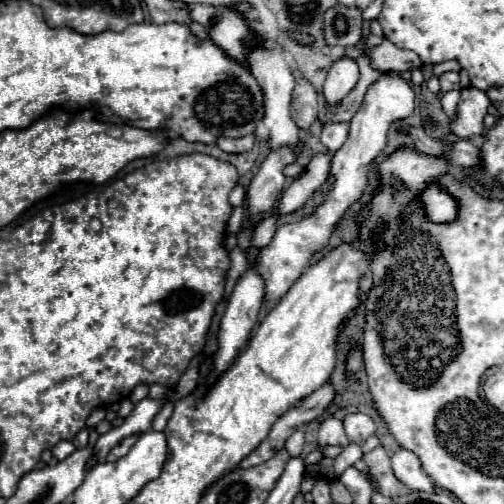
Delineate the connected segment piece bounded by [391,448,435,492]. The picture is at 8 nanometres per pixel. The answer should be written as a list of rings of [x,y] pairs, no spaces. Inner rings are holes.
[[[399,448],[393,456],[391,456],[391,462],[393,462],[393,472],[395,476],[407,484],[409,488],[413,490],[423,490],[423,492],[435,492],[435,482],[425,474],[425,470],[421,468],[421,462],[419,458],[405,450],[405,448]]]

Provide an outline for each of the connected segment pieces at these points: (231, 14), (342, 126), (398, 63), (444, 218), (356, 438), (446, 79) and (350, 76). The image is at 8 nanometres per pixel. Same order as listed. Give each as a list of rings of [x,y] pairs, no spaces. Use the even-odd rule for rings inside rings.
[[[221,10],[217,16],[217,22],[213,24],[211,30],[211,40],[223,48],[231,58],[235,58],[237,62],[245,64],[245,56],[247,56],[247,48],[243,44],[243,38],[249,34],[251,26],[249,22],[237,14],[235,10]]]
[[[325,122],[323,126],[323,134],[321,134],[321,142],[325,144],[327,150],[335,152],[343,146],[343,142],[349,136],[349,122]]]
[[[387,38],[371,50],[371,64],[381,72],[405,72],[421,66],[421,60],[411,50],[401,50]]]
[[[429,182],[429,186],[421,190],[419,204],[423,206],[425,218],[429,218],[429,222],[443,224],[457,218],[457,200],[439,182]]]
[[[361,412],[349,414],[343,420],[343,426],[345,426],[349,442],[355,442],[359,446],[363,446],[365,440],[375,434],[375,422],[373,422],[373,418],[367,416],[367,414],[361,414]]]
[[[445,72],[445,74],[441,74],[439,82],[441,82],[441,92],[459,90],[459,74],[457,72]]]
[[[341,58],[337,60],[329,72],[323,86],[323,96],[327,102],[327,108],[333,110],[357,84],[359,80],[359,68],[353,58]]]

